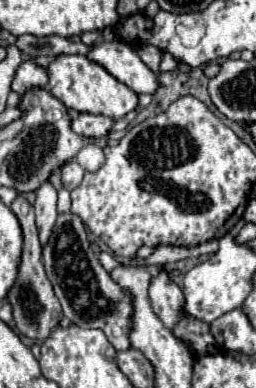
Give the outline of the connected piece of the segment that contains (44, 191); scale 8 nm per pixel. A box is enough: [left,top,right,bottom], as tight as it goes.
[34,180,56,244]

